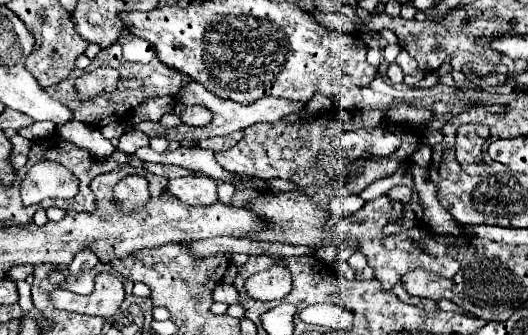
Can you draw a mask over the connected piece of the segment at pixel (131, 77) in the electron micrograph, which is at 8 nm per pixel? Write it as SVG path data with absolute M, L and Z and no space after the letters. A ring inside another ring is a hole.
M124 34L124 38L118 38L116 44L104 48L98 52L98 56L92 60L92 64L86 68L86 70L74 70L64 82L52 86L52 88L46 88L46 92L56 98L58 102L62 102L66 108L70 108L70 112L74 114L74 120L80 120L88 126L94 126L94 128L102 128L110 122L126 122L130 120L134 108L138 108L144 100L148 98L156 98L156 96L176 96L180 92L180 88L188 86L192 80L186 76L186 74L180 74L178 70L172 70L168 66L164 66L154 50L152 50L152 44L144 38L136 38L132 34ZM98 66L112 66L120 72L120 82L116 86L114 92L110 94L104 93L92 98L90 102L80 102L78 100L78 94L76 94L76 88L74 88L74 82L80 74L84 72L90 72Z

